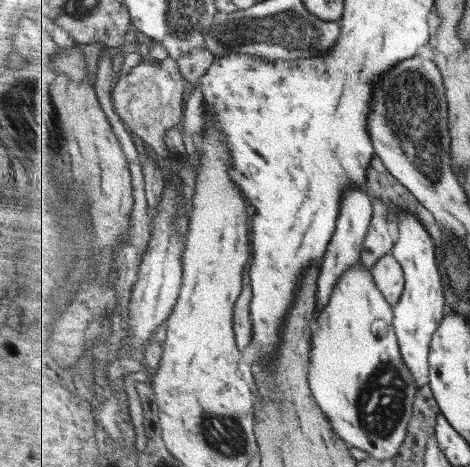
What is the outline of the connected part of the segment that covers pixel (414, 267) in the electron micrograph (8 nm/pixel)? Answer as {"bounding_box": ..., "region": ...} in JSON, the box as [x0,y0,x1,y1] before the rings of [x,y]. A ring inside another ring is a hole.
{"bounding_box":[392,210,445,388],"region":[[[399,210],[395,214],[399,225],[395,229],[396,246],[392,255],[398,260],[406,276],[406,290],[399,303],[394,307],[394,326],[401,346],[403,361],[411,372],[413,380],[422,388],[430,384],[431,342],[438,326],[445,318],[445,292],[441,284],[441,274],[435,261],[435,242],[425,226],[410,212]]]}

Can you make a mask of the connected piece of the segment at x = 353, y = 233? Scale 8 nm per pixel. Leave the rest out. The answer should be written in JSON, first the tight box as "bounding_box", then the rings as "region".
{"bounding_box":[316,188,374,314],"region":[[[349,188],[343,196],[341,202],[341,214],[339,214],[338,230],[335,231],[334,238],[331,240],[330,246],[327,249],[326,258],[323,260],[319,274],[318,286],[318,305],[316,306],[316,314],[321,310],[325,310],[330,304],[331,298],[334,296],[337,282],[339,278],[351,271],[362,258],[362,250],[366,237],[369,234],[369,229],[374,220],[374,203],[367,194],[364,188]]]}

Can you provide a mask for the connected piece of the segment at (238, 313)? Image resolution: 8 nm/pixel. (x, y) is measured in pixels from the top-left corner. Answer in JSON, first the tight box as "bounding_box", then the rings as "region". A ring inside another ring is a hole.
{"bounding_box":[235,271,254,349],"region":[[[249,271],[243,277],[243,291],[235,305],[235,334],[239,348],[244,349],[253,342],[254,326],[251,314],[251,302],[253,299],[252,280],[249,278]]]}

